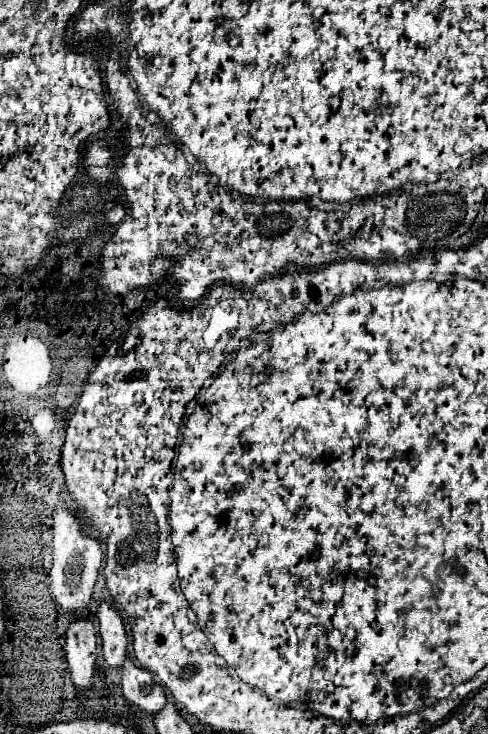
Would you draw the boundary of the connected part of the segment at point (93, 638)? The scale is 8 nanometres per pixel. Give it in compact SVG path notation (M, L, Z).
M75 618L65 632L65 656L73 684L79 690L91 688L97 658L97 632L91 618Z

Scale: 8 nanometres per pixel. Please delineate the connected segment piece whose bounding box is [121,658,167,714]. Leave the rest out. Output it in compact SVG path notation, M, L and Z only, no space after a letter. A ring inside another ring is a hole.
M129 658L121 666L121 688L129 702L149 714L161 710L161 704L167 702L163 688L153 680L153 676L147 670L135 666Z

